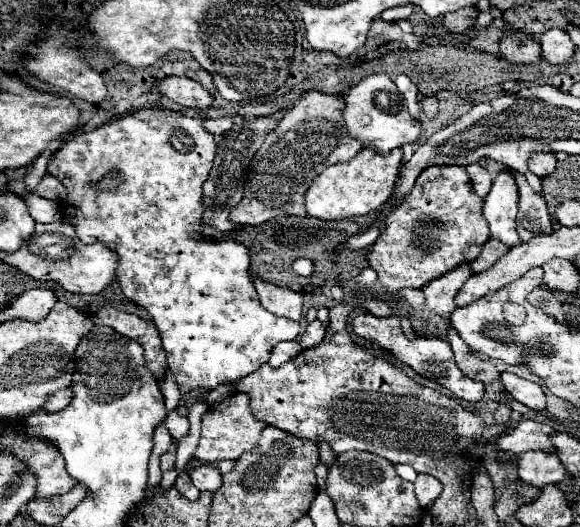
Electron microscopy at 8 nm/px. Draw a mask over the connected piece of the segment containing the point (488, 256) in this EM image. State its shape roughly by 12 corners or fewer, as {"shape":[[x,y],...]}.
{"shape":[[489,238],[485,250],[469,266],[475,274],[491,268],[507,250]]}

